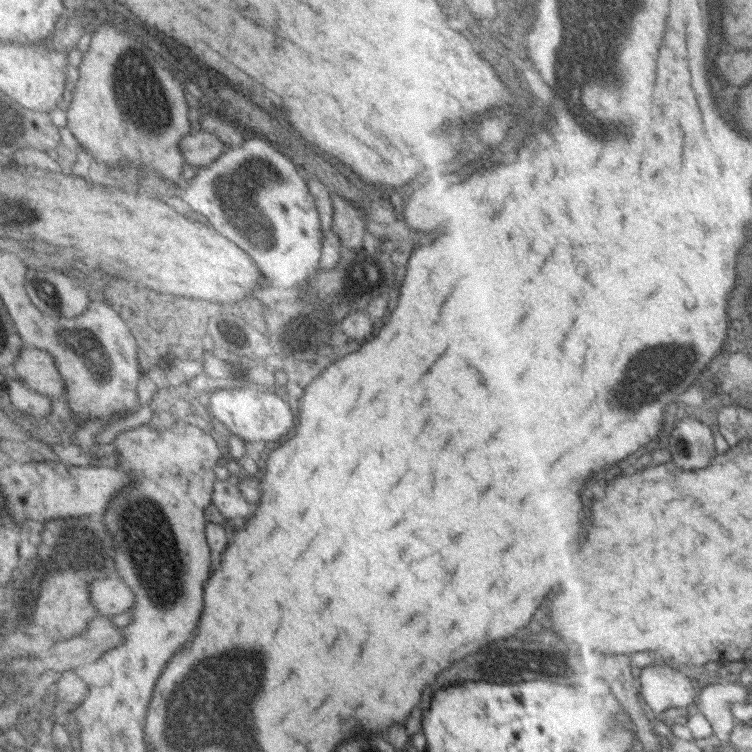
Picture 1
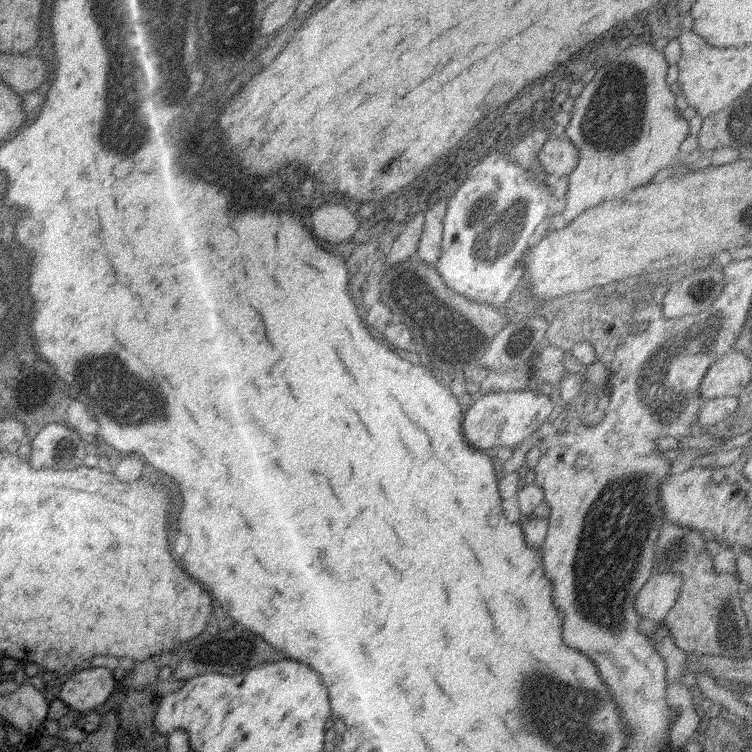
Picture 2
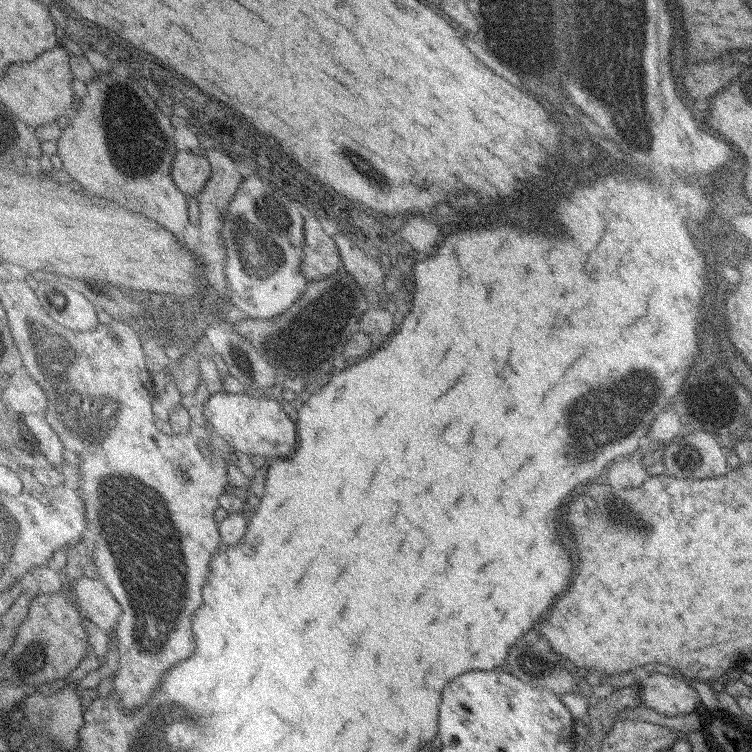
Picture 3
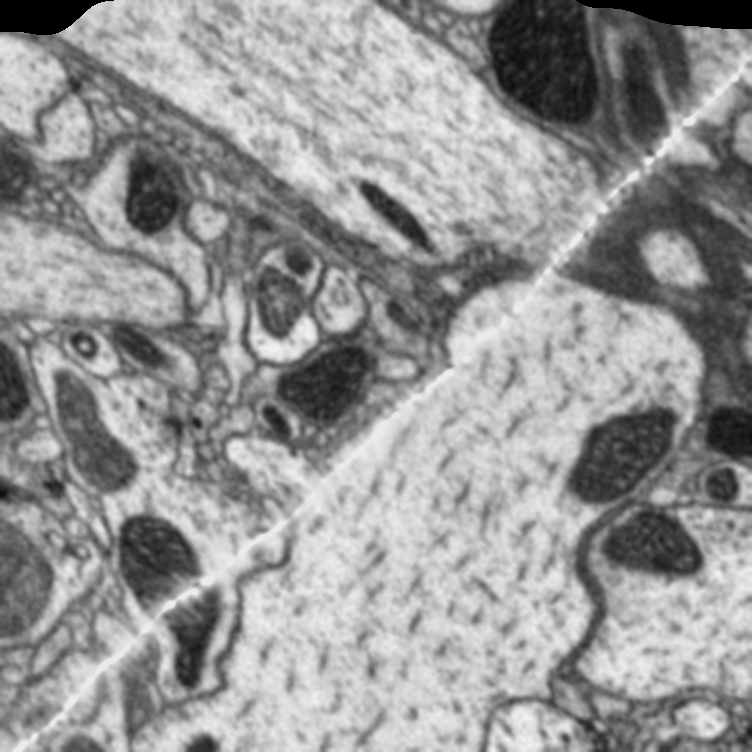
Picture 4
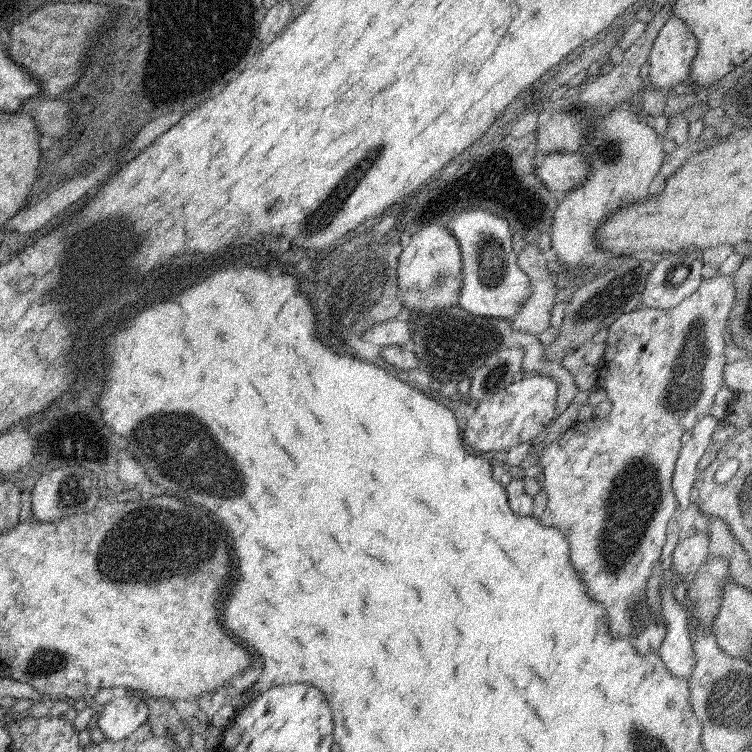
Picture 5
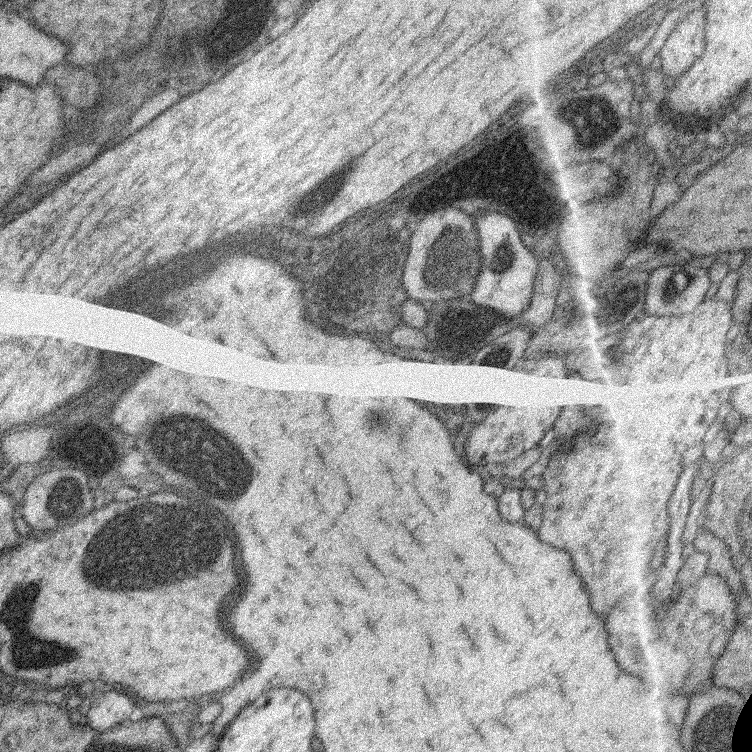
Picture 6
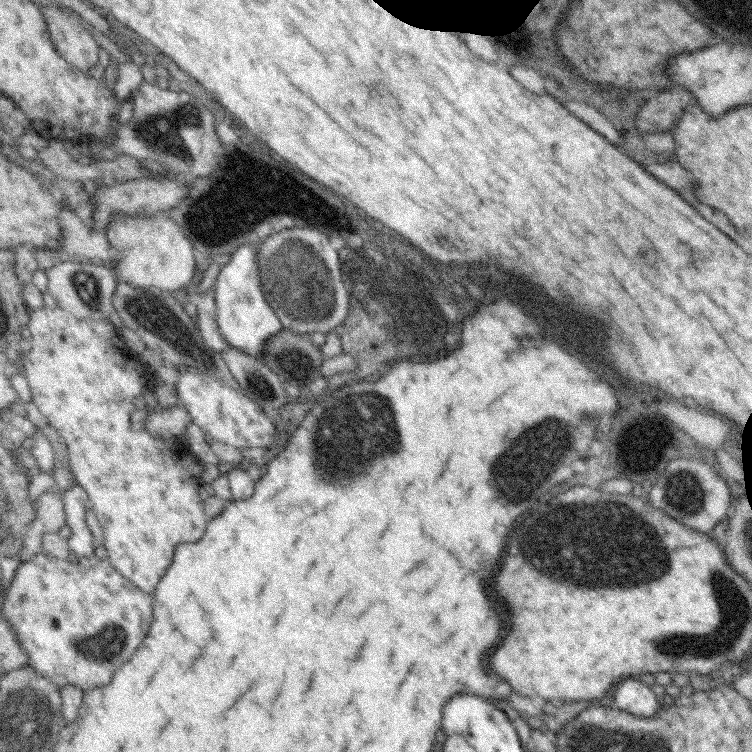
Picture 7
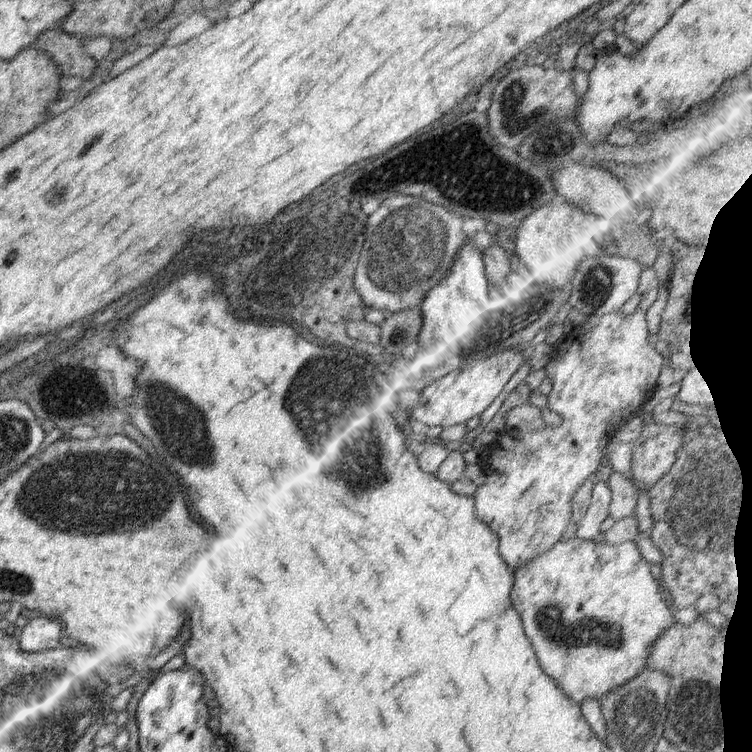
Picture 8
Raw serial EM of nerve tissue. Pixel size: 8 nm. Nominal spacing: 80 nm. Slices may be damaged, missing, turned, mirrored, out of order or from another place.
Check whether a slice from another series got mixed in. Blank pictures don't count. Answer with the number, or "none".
none

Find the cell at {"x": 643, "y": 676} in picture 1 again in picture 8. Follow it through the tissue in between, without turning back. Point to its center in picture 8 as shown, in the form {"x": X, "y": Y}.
{"x": 42, "y": 634}

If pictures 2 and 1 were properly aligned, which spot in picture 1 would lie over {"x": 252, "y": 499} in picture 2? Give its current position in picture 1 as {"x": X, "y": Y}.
{"x": 500, "y": 514}

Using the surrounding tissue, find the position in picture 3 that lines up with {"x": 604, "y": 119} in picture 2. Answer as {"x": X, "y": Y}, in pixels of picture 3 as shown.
{"x": 143, "y": 127}

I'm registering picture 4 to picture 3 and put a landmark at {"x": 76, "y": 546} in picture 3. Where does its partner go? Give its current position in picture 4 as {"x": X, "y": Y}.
{"x": 103, "y": 591}

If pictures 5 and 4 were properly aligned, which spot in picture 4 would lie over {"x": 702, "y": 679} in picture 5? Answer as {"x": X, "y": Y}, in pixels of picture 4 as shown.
{"x": 115, "y": 740}

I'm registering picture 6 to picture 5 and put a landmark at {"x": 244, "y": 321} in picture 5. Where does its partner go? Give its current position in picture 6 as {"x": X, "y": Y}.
{"x": 249, "y": 287}

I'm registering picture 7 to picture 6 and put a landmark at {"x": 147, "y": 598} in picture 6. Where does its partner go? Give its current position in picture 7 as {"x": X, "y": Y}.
{"x": 601, "y": 589}

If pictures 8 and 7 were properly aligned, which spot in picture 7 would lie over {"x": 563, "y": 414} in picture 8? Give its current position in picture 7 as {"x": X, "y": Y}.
{"x": 118, "y": 427}

